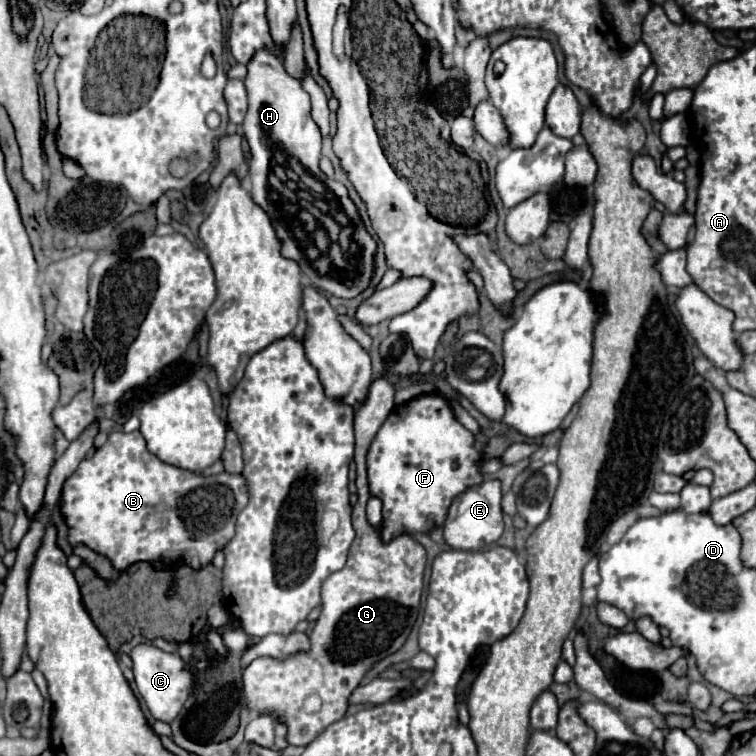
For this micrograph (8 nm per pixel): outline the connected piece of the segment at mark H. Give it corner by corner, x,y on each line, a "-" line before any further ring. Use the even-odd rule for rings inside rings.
261,50
255,54
255,58
247,64
249,74
245,78
245,88
249,96
249,108
243,120
243,132
249,142
249,176
251,176
251,198
257,206
261,206
275,232
281,240
283,248
281,254
289,260
295,260
301,268
301,272
309,278
309,282
337,298
355,298
361,292
365,292
371,286
373,274
375,274
375,254
377,254
377,240
367,232
357,206
349,198
349,190
345,184
339,182
339,190
327,190
325,188
325,174
319,168
321,160
321,130
311,118
311,102
309,94
299,86
299,80
289,76
283,68
283,62
267,54
267,50
-
331,210
339,214
347,214
347,226
343,222
335,222
331,218

